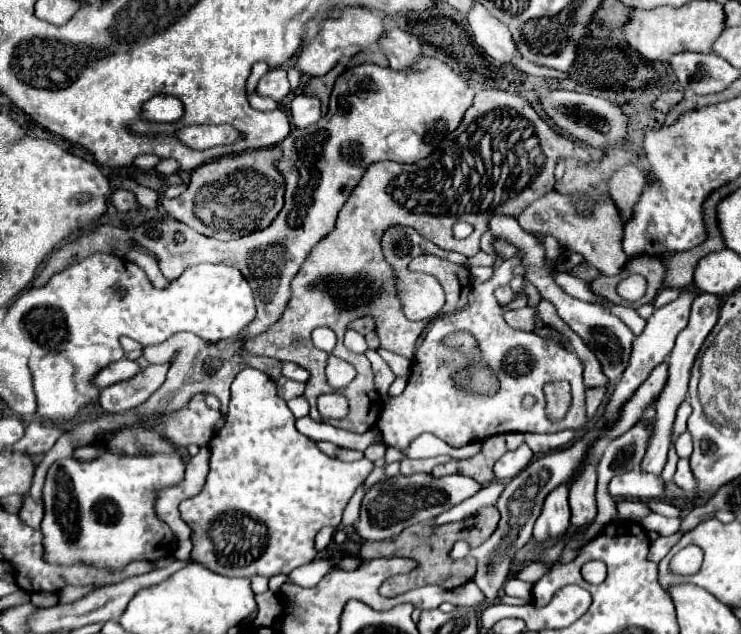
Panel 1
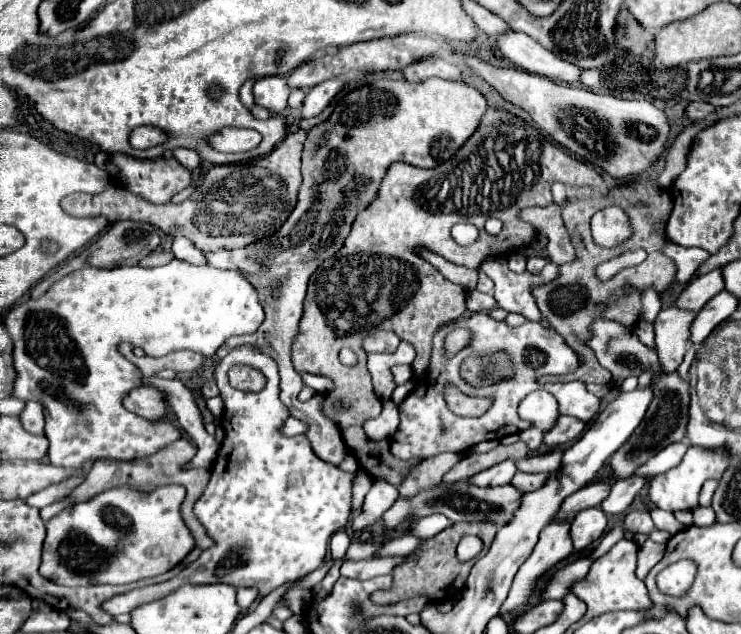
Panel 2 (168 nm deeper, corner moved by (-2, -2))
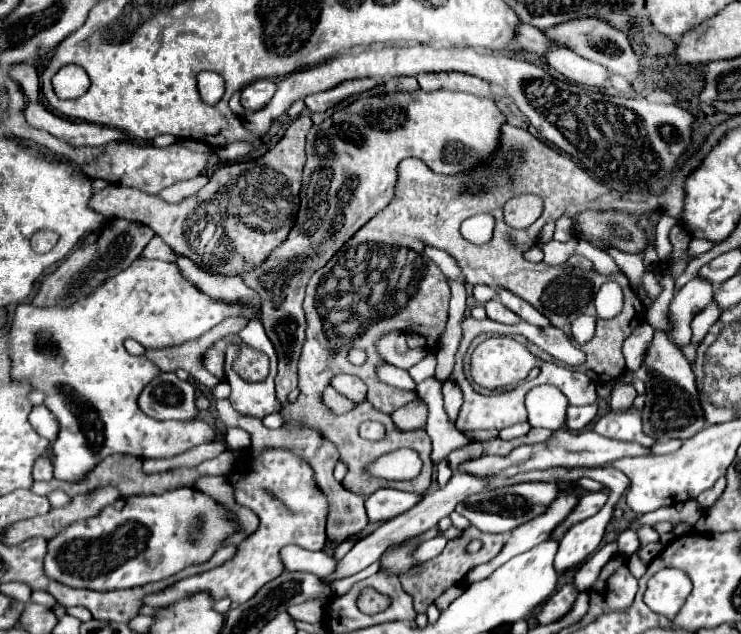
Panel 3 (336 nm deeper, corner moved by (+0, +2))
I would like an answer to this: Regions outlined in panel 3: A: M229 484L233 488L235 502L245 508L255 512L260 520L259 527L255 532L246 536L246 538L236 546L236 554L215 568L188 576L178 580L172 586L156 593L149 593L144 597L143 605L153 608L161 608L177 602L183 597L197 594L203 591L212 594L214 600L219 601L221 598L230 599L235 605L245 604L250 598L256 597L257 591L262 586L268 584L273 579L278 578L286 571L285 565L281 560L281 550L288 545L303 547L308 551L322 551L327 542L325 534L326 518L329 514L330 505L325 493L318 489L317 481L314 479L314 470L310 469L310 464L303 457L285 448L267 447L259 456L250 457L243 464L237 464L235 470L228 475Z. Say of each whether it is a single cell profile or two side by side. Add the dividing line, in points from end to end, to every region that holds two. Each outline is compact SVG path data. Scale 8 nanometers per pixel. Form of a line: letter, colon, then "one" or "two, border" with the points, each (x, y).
A: one

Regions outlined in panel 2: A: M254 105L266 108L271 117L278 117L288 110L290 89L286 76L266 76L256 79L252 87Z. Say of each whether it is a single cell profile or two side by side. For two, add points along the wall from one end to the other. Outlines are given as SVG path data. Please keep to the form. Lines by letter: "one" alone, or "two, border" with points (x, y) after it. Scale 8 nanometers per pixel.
A: one

